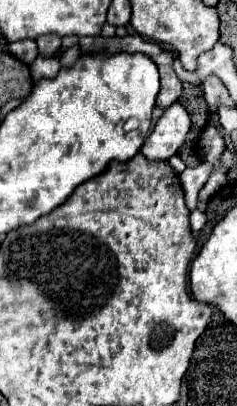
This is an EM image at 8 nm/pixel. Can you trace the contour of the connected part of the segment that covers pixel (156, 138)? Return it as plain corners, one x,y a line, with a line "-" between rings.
176,102
168,110
164,110
160,120
156,122
154,130
150,132
142,146
142,154
150,160
168,160
184,144
188,130
190,116
186,108
180,102

